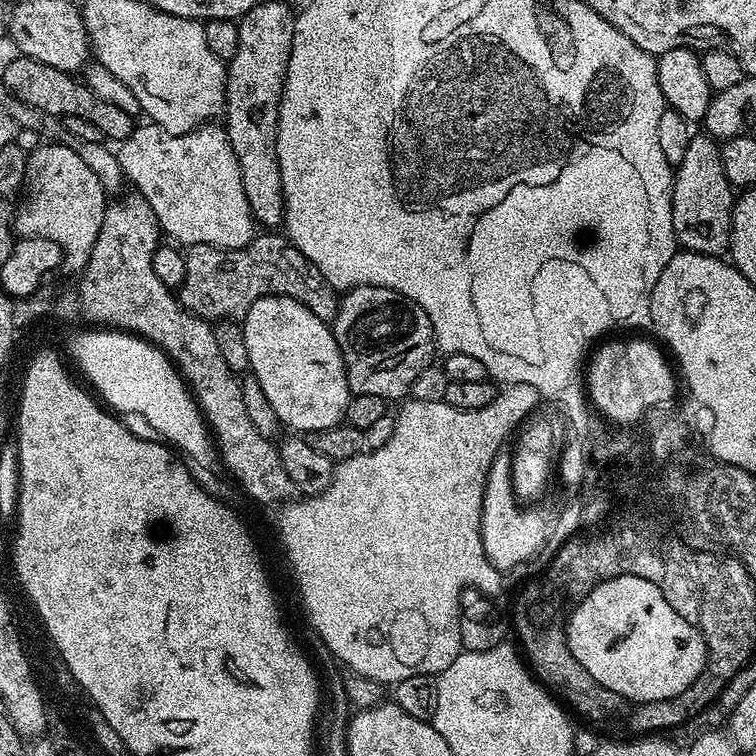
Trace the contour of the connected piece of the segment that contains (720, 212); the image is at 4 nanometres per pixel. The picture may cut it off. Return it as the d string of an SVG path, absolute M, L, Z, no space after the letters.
M707 134L693 135L690 147L680 164L675 165L672 182L672 225L676 243L683 251L697 252L707 256L723 257L729 251L732 242L732 206L734 189L722 170L720 144Z

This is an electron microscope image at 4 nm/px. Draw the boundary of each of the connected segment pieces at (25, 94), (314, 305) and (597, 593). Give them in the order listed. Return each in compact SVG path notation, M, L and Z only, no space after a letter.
M23 54L13 57L4 68L4 84L8 87L7 95L11 99L20 100L34 110L45 112L47 116L83 118L86 122L98 126L98 130L102 130L105 141L108 142L125 140L132 132L133 116L126 114L126 110L118 110L118 106L111 102L102 102L102 98L95 96L83 79L62 70L54 70L54 66L46 66L46 62L31 60Z
M264 234L268 236L257 235L245 246L245 248L215 248L209 244L189 244L184 252L184 261L186 262L186 278L180 283L178 289L178 299L180 304L188 312L200 319L209 322L219 322L221 320L243 321L244 315L258 302L262 296L285 296L294 298L302 302L302 306L314 313L318 318L325 322L331 322L338 314L340 309L341 297L337 289L322 278L322 274L315 266L304 257L303 251L295 248L290 242L282 241L276 237L276 234Z
M622 576L610 578L608 581L602 581L601 584L589 587L584 592L584 600L575 605L571 609L572 617L566 623L566 635L568 645L574 654L574 658L578 658L578 662L582 662L582 666L586 670L590 670L590 674L602 686L606 686L610 690L614 690L618 694L622 694L629 702L645 702L649 700L672 699L681 695L691 683L698 678L703 672L704 663L708 661L707 646L704 644L703 634L696 625L686 622L686 618L680 618L678 614L671 609L669 602L663 597L663 591L660 589L659 583L654 580L634 576Z

